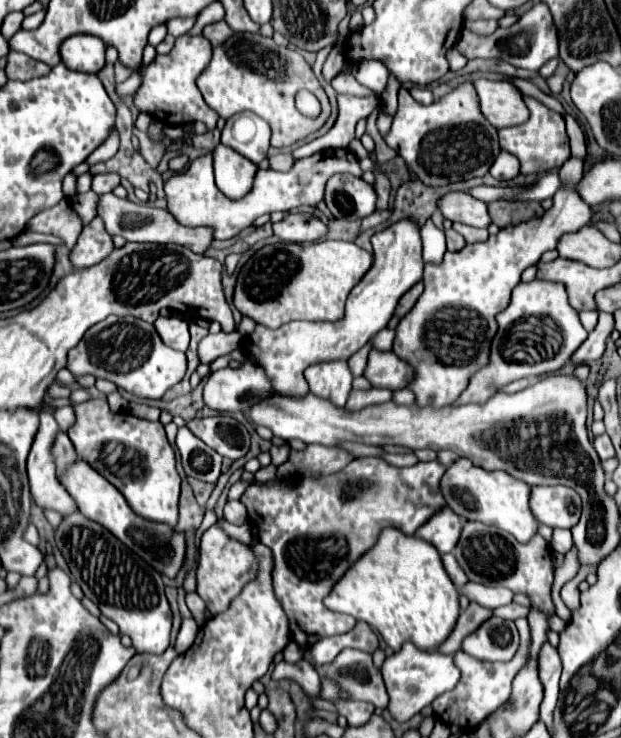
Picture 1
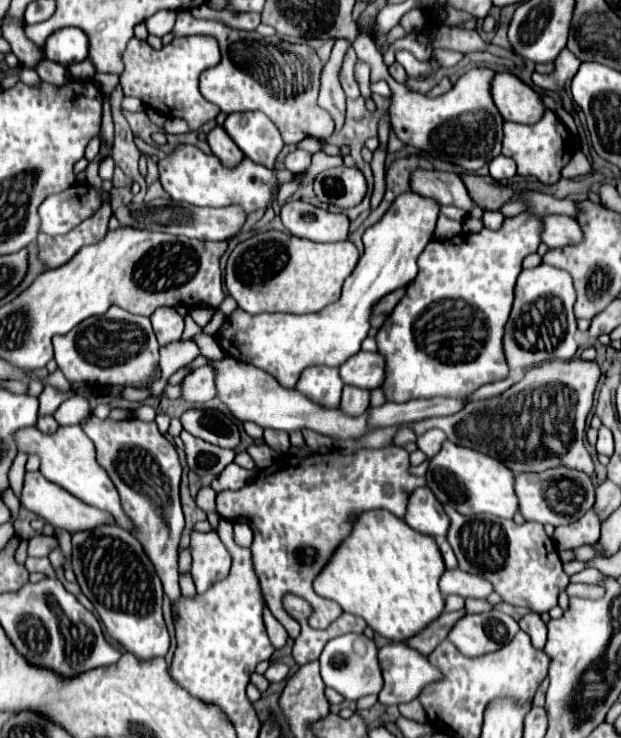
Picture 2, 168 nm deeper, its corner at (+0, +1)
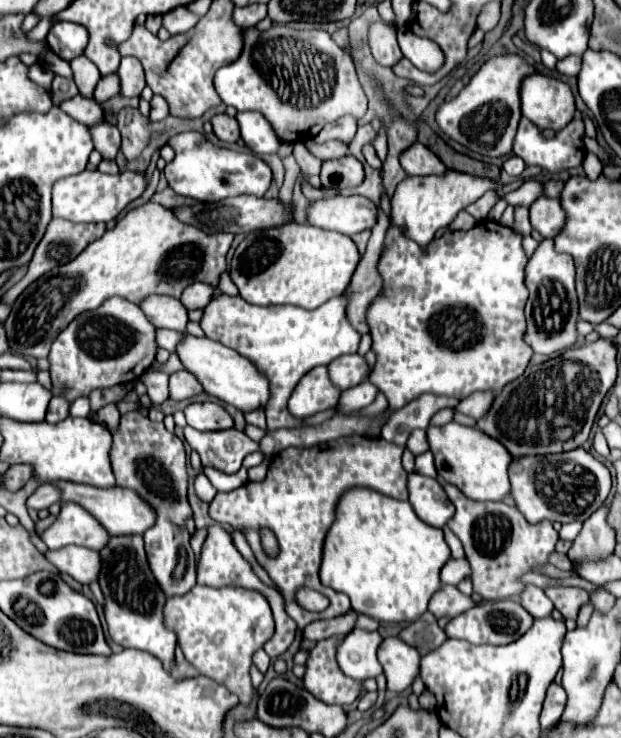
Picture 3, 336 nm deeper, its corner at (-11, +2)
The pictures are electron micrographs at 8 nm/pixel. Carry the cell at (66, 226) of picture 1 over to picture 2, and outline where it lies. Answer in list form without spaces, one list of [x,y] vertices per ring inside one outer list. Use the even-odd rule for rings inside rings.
[[[89,183],[73,185],[61,193],[49,195],[39,205],[41,231],[47,235],[65,235],[93,215],[99,205],[101,197]]]

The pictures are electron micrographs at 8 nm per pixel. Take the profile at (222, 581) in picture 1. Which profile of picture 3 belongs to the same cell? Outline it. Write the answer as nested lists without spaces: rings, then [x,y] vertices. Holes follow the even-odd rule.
[[[220,524],[208,528],[208,536],[202,544],[198,560],[198,584],[212,588],[246,586],[256,588],[262,594],[268,590],[268,586],[260,582],[250,564],[236,550],[232,534]]]

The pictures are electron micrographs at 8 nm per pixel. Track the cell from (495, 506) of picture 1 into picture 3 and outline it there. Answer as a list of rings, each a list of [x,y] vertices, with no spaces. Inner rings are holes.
[[[454,420],[444,426],[430,426],[426,438],[434,454],[440,484],[454,484],[472,500],[502,500],[504,496],[510,496],[508,464],[512,462],[512,456],[498,440]]]

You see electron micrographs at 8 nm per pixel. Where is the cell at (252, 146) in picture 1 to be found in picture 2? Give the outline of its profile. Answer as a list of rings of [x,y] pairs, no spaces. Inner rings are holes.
[[[231,113],[225,119],[223,129],[251,161],[275,171],[281,183],[294,179],[293,173],[275,167],[275,159],[283,149],[283,141],[273,121],[269,121],[265,113]]]

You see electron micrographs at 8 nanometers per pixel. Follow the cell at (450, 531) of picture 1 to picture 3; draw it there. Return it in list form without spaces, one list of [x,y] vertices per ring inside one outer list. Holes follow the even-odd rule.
[[[418,472],[408,474],[408,500],[418,518],[430,526],[442,528],[454,516],[452,502],[440,482]]]

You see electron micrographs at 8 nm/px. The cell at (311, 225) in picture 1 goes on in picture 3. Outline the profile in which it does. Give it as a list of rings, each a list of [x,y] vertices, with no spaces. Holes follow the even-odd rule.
[[[332,196],[312,202],[308,224],[334,230],[346,236],[372,230],[378,220],[378,204],[364,196]]]

